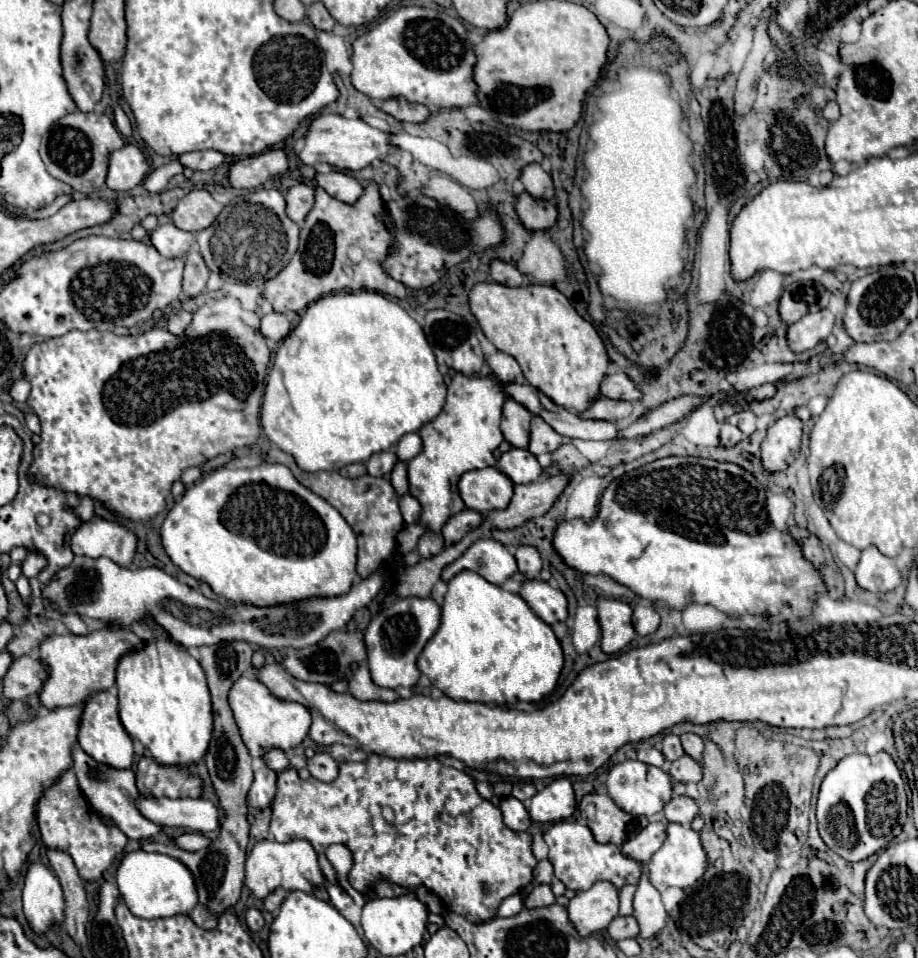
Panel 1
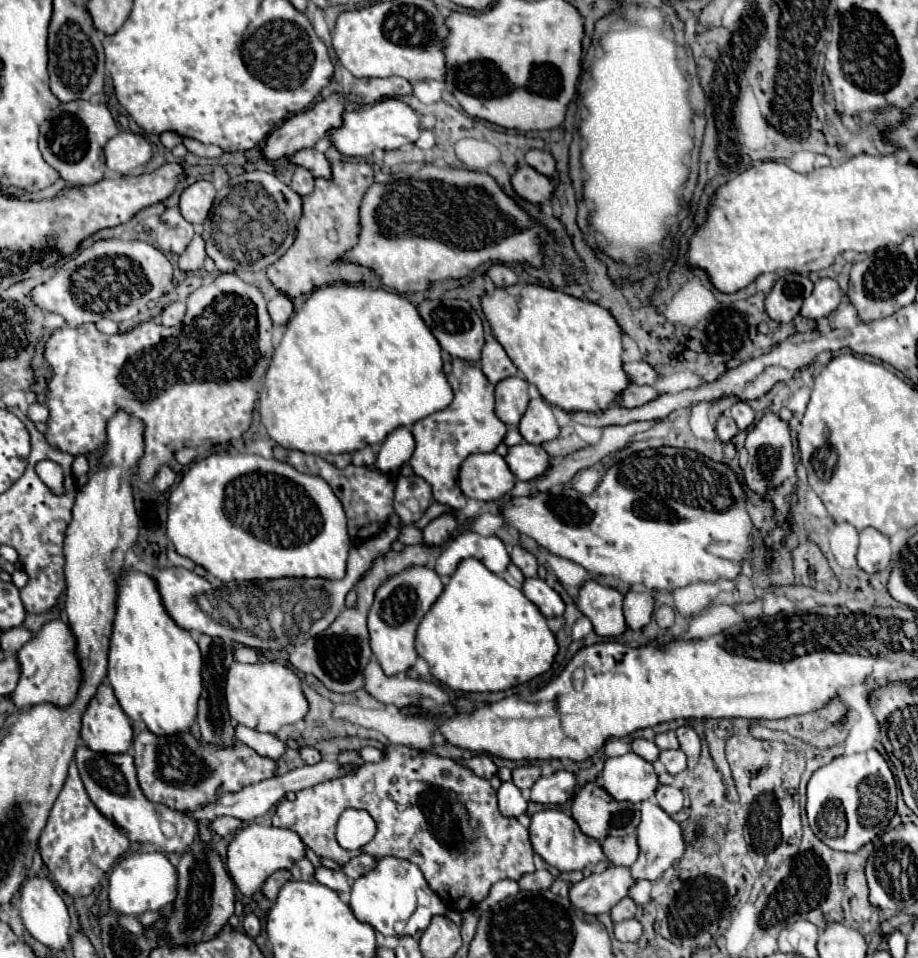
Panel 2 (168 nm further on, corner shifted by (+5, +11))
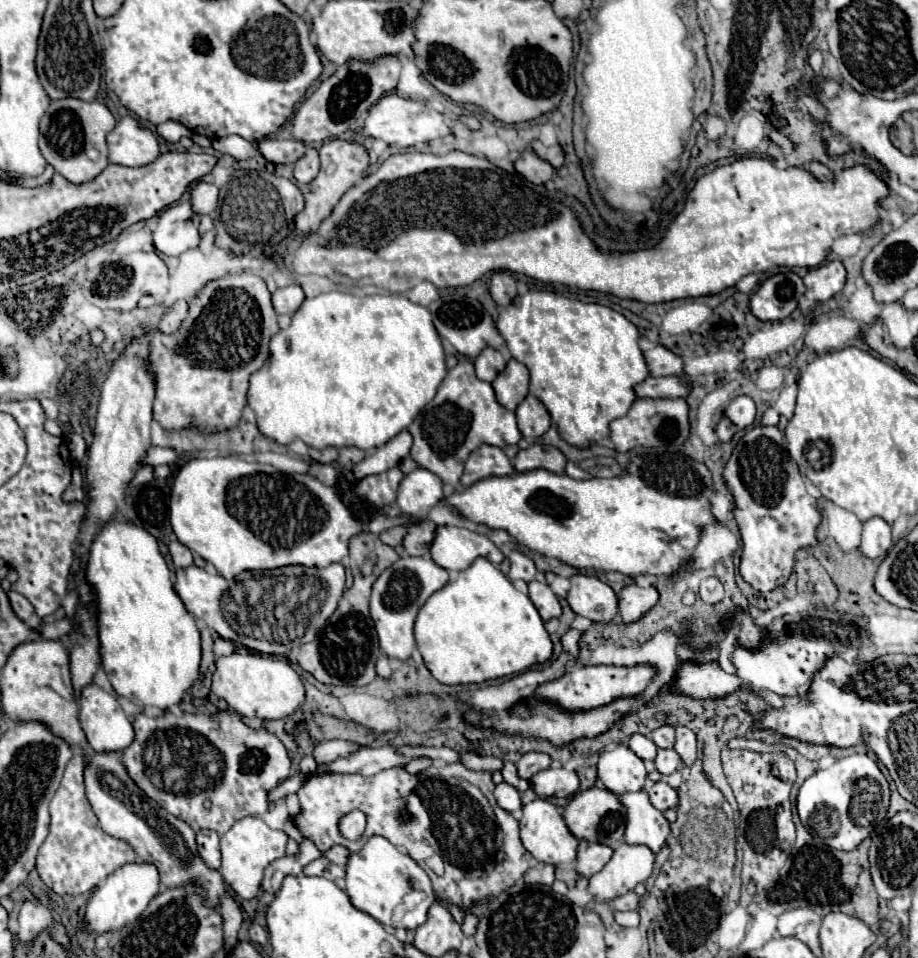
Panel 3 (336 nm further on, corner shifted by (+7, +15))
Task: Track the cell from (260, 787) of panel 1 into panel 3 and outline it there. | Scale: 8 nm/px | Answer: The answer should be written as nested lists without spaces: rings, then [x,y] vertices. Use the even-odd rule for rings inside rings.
[[[143,712],[135,718],[133,728],[133,744],[121,752],[129,776],[149,798],[157,800],[173,816],[187,822],[195,832],[209,828],[223,834],[243,816],[263,816],[267,812],[267,792],[289,776],[291,760],[281,740],[267,730],[245,726],[237,714]]]

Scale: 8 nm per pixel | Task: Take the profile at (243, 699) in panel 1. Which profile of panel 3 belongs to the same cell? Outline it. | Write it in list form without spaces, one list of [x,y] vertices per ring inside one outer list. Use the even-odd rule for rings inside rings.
[[[233,652],[231,656],[217,658],[213,694],[223,698],[239,714],[259,720],[285,718],[293,714],[305,700],[303,682],[299,674],[289,666],[289,662],[255,652]]]

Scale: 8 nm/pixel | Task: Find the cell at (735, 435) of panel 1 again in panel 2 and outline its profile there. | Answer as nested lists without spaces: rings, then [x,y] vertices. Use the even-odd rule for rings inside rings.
[[[721,414],[721,418],[717,420],[717,426],[715,426],[715,432],[717,432],[717,438],[719,438],[721,442],[729,442],[729,440],[739,432],[739,428],[737,428],[737,424],[731,420],[729,414]]]

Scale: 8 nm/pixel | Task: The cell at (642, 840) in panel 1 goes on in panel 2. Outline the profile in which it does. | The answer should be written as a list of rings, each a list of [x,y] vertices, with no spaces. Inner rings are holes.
[[[609,836],[603,840],[601,848],[611,866],[631,866],[639,854],[635,836],[621,836],[621,838]]]

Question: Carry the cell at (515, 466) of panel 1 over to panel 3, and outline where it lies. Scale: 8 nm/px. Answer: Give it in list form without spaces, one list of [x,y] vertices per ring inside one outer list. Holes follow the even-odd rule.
[[[533,444],[525,450],[519,450],[513,466],[517,472],[529,472],[529,470],[549,470],[553,474],[561,474],[565,470],[565,456],[555,446],[543,446]]]

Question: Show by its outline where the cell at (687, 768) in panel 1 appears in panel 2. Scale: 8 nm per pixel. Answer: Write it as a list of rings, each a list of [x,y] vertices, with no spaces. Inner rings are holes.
[[[663,750],[659,760],[663,762],[663,766],[669,774],[679,774],[687,768],[687,756],[681,750]]]

